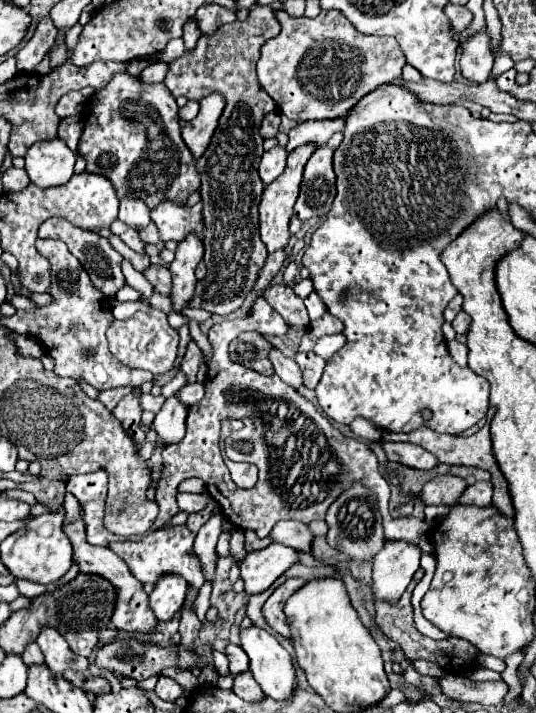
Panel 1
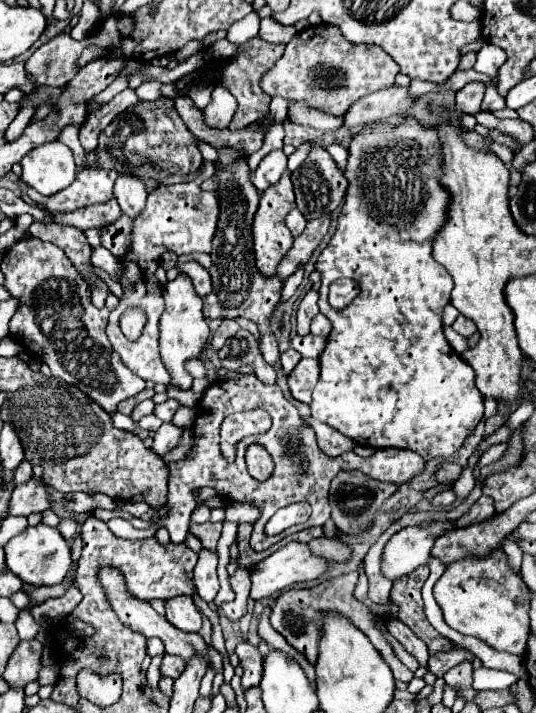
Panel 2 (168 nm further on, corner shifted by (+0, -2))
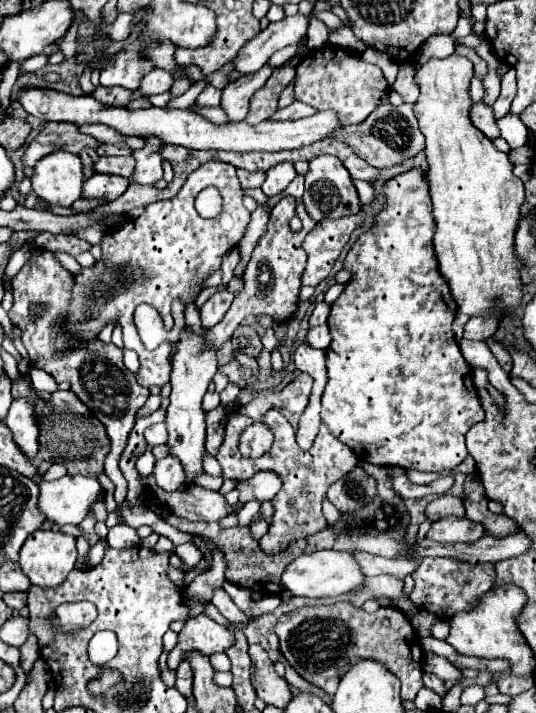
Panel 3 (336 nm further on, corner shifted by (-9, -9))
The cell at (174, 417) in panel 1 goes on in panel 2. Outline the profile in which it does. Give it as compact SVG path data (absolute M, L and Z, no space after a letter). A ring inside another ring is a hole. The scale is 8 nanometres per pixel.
M170 421L170 423L162 423L160 429L158 429L156 435L154 435L154 445L152 445L152 449L154 449L158 455L164 455L164 453L172 451L172 449L180 443L182 433L184 433L184 429L182 429L182 427L176 427L172 421Z

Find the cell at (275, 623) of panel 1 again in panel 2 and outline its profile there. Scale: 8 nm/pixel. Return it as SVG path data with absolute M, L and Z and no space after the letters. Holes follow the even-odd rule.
M352 571L352 573L344 573L344 575L340 575L340 577L322 581L322 583L316 585L316 587L284 591L284 593L276 599L276 603L272 605L272 613L270 613L270 623L272 623L272 627L274 627L294 649L298 649L302 655L306 655L310 663L316 663L316 657L318 657L316 641L318 641L318 635L320 635L320 613L324 613L324 611L338 611L338 613L346 615L362 633L368 635L368 639L372 641L372 645L380 651L382 659L390 665L390 669L392 669L392 673L394 673L394 679L408 683L408 681L414 677L414 673L396 659L390 643L388 643L388 641L382 637L382 633L372 625L372 615L374 615L374 613L372 613L366 605L358 603L356 599L354 599L354 603L352 603L352 591L354 591L354 587L356 587L356 581L358 581L358 571Z

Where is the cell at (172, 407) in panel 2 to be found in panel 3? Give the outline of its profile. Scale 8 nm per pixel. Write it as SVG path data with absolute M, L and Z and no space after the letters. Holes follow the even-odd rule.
M165 422L155 424L155 426L149 426L143 436L145 436L147 448L153 448L153 446L157 446L157 444L165 444L165 442L167 442L167 428L165 428Z

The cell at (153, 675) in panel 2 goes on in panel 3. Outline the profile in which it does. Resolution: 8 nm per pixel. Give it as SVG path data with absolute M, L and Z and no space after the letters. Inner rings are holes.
M199 614L195 618L189 618L179 632L177 646L169 652L167 666L175 670L189 652L199 652L205 656L211 656L215 652L227 652L229 646L233 646L235 636L229 632L227 626L217 624L205 614Z

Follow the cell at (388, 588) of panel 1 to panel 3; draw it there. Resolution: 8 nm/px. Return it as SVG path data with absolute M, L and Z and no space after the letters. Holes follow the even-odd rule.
M449 516L433 522L427 532L427 538L435 542L475 542L481 536L485 536L481 524L457 516Z

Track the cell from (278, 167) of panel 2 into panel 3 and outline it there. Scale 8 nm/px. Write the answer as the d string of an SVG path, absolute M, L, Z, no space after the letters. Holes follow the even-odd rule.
M289 162L277 164L277 166L273 166L273 168L267 172L267 180L263 182L261 190L271 198L271 196L283 192L283 190L291 184L291 180L293 180L295 176L297 176L297 172L295 172L293 164L289 164Z

